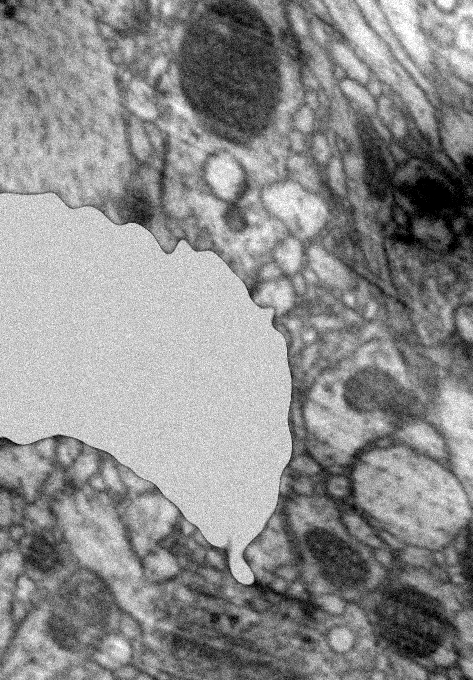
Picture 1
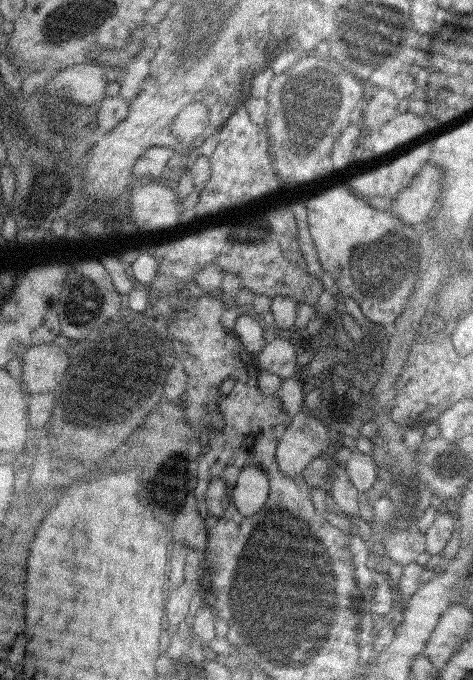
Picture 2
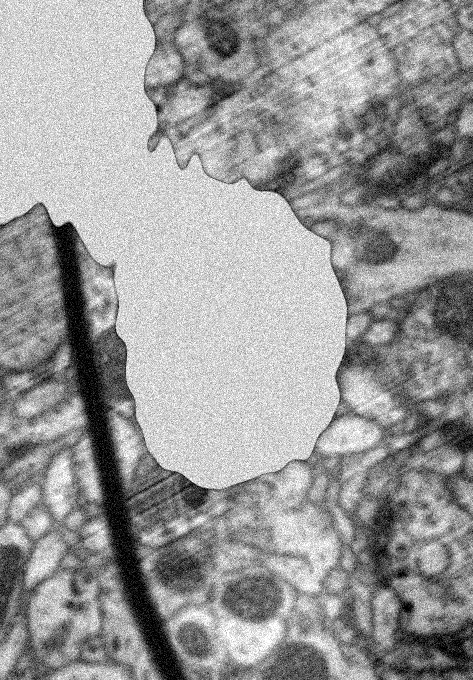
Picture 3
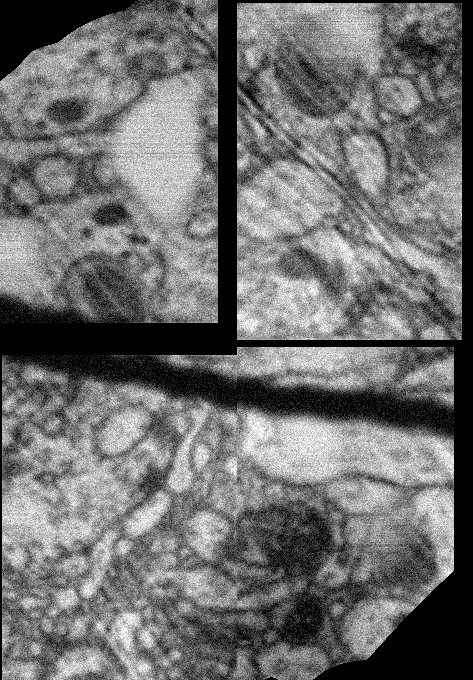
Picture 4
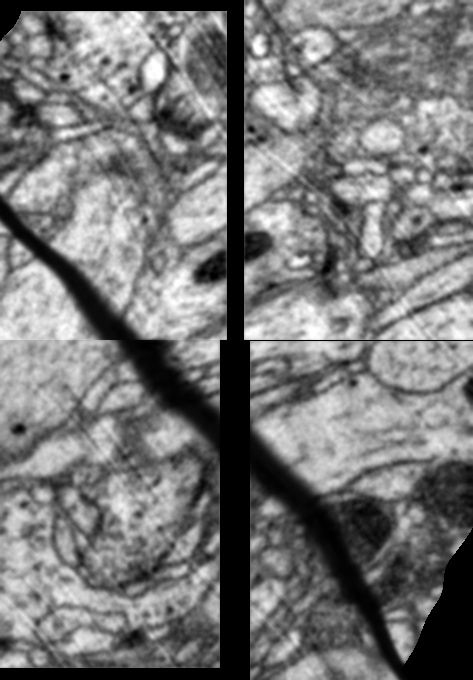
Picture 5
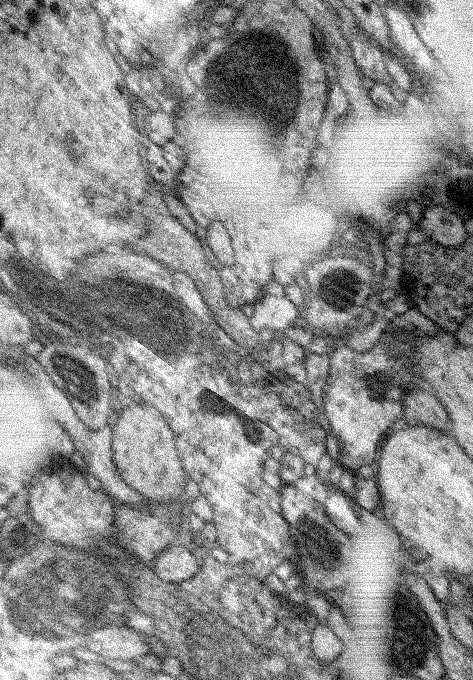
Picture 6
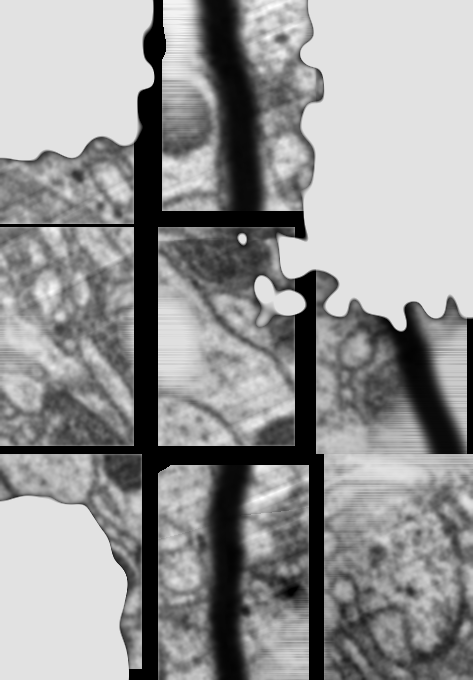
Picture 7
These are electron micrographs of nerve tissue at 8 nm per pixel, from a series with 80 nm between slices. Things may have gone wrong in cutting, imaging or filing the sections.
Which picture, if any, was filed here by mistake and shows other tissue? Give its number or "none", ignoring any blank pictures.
3

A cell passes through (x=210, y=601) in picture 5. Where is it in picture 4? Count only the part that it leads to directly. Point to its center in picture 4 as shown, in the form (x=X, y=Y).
(x=140, y=674)

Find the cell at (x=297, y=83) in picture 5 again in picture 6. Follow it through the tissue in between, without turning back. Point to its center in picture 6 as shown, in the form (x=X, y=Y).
(x=176, y=564)

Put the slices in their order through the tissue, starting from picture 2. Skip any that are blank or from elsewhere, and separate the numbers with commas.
2, 1, 6, 4, 7, 5

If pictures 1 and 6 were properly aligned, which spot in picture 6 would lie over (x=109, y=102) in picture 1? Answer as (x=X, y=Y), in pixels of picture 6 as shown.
(x=122, y=118)

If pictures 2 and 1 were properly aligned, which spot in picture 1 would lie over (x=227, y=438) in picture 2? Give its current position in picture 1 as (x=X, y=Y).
(x=210, y=232)

